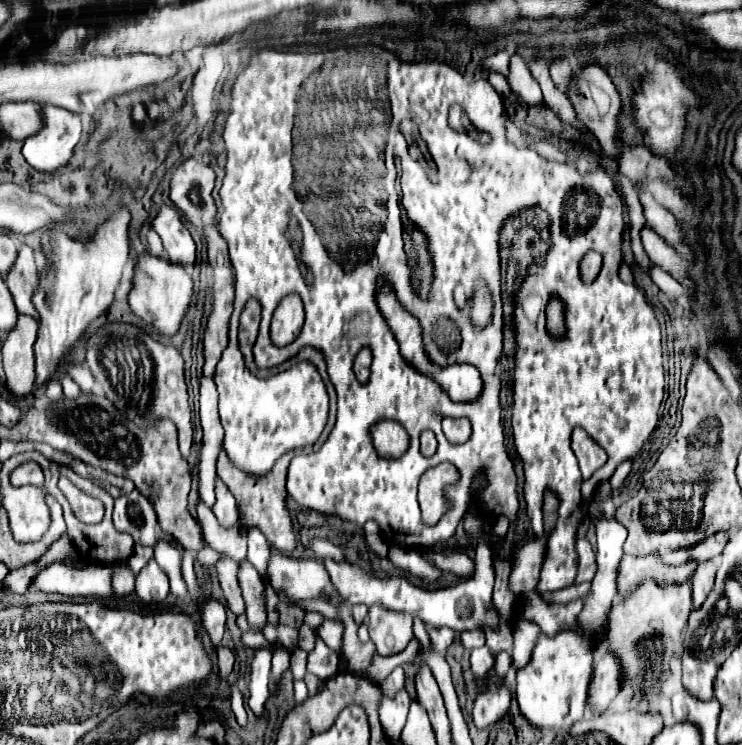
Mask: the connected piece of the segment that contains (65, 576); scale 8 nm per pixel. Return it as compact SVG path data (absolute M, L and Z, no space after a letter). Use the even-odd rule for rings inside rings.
M50 563L40 573L34 575L30 589L44 593L60 593L66 597L84 597L84 599L104 599L112 597L110 587L110 567L100 565L64 565Z

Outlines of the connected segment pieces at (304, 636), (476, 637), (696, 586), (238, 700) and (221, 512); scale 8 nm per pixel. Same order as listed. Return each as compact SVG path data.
M308 625L300 627L300 639L298 639L298 649L310 653L316 647L316 631L310 629Z
M466 631L460 635L462 643L466 649L476 649L476 647L484 647L486 643L486 637L484 637L484 631Z
M706 561L706 563L702 563L702 565L698 567L698 571L696 571L694 579L692 579L692 598L693 605L696 605L696 607L706 599L708 591L712 589L716 572L717 567L712 561Z
M233 684L231 686L231 689L231 710L239 726L241 728L245 728L247 725L247 712L244 707L243 696L238 687L236 686L236 684Z
M216 477L216 503L212 507L212 513L216 515L218 523L224 527L230 527L238 519L236 511L236 499L230 493L230 489Z

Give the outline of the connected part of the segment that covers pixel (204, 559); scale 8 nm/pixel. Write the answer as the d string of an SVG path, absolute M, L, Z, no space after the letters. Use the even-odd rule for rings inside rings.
M204 547L204 549L200 549L200 553L198 553L198 561L200 561L204 567L216 565L218 559L222 559L222 557L226 557L226 555L224 555L224 553L218 553L218 551L210 549L210 547Z

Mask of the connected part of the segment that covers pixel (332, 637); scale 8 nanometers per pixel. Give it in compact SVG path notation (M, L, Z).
M324 619L322 625L318 627L318 637L334 651L340 649L340 643L342 643L342 631L344 631L344 625L342 621L338 619Z

